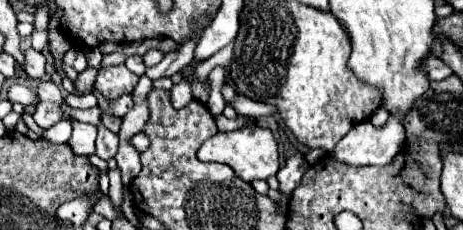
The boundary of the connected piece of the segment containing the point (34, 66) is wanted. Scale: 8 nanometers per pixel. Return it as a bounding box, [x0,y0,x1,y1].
[23,49,45,79]

